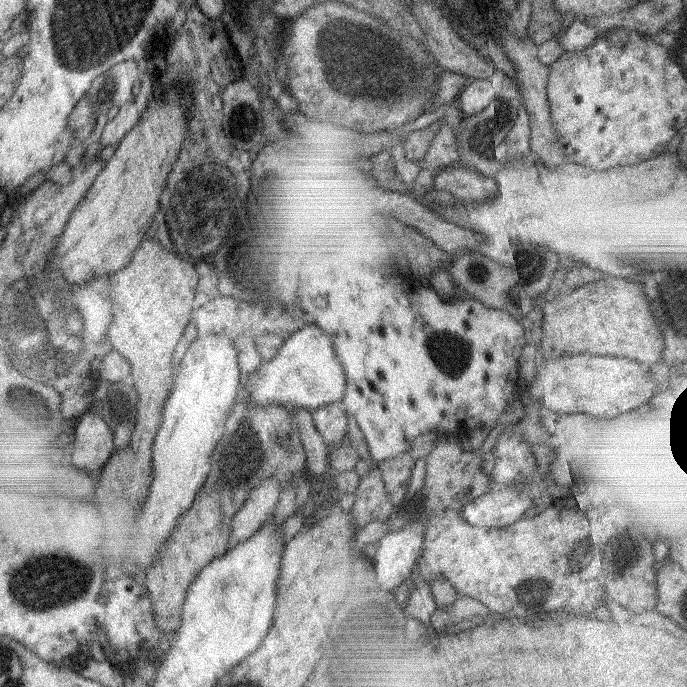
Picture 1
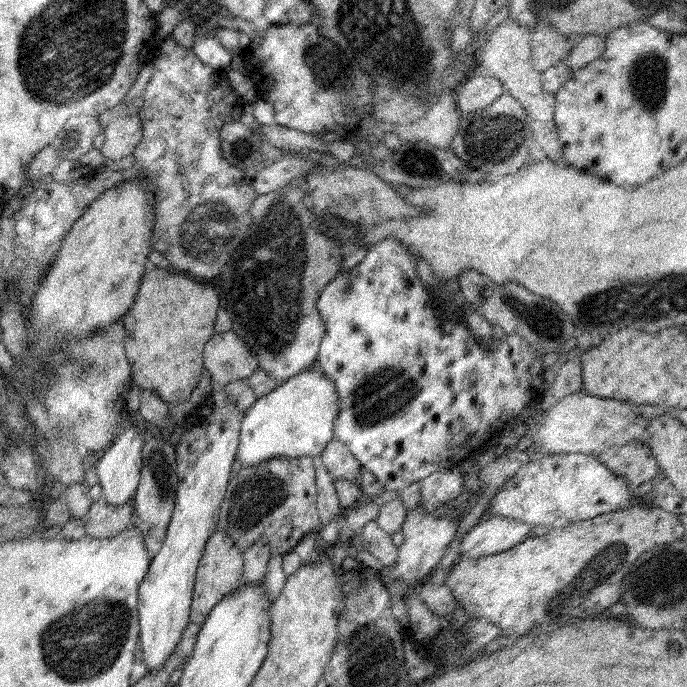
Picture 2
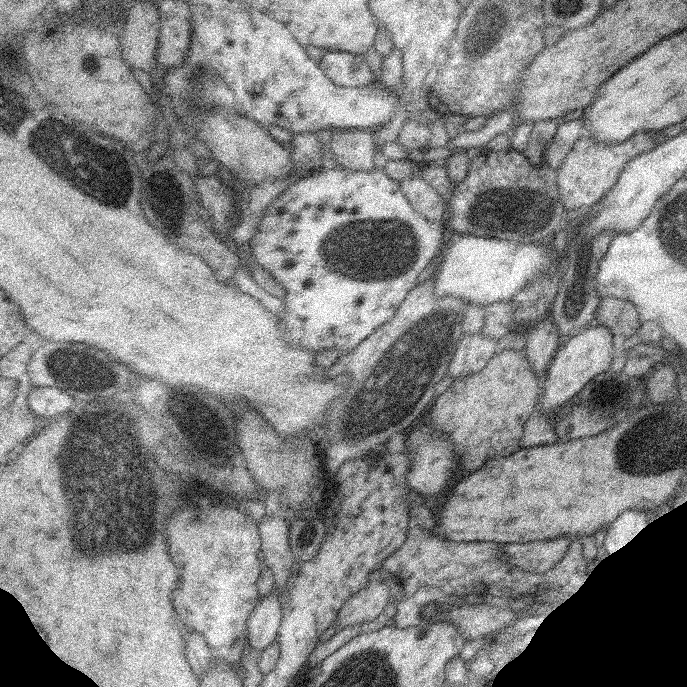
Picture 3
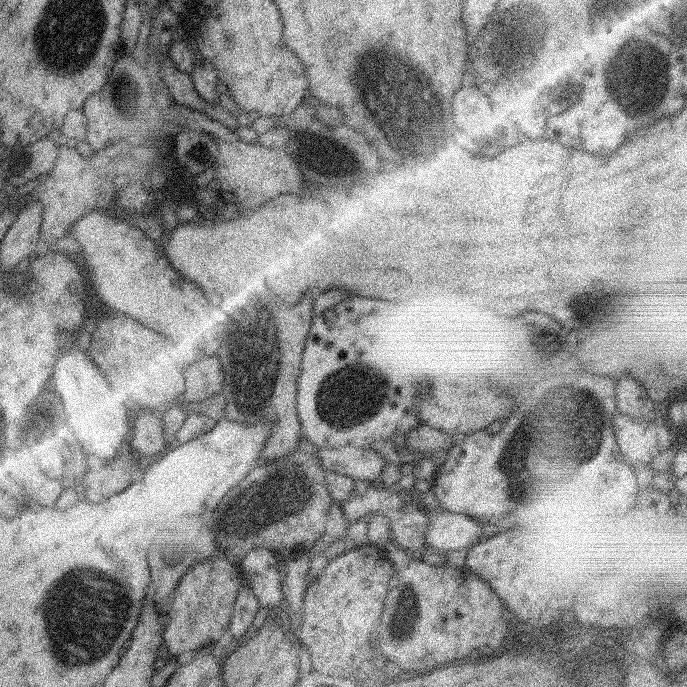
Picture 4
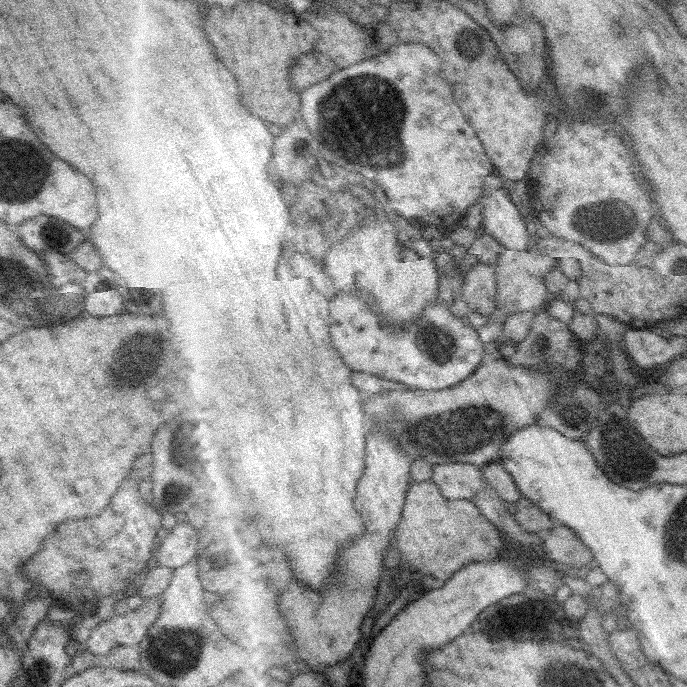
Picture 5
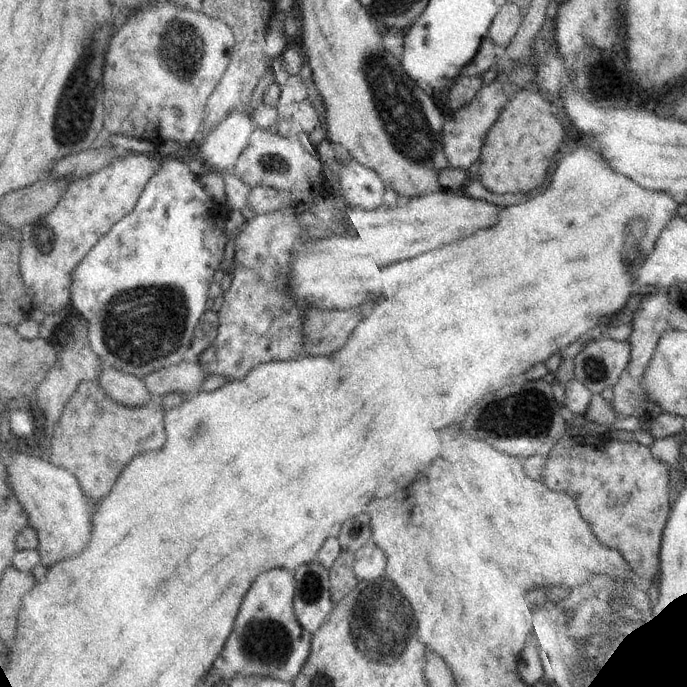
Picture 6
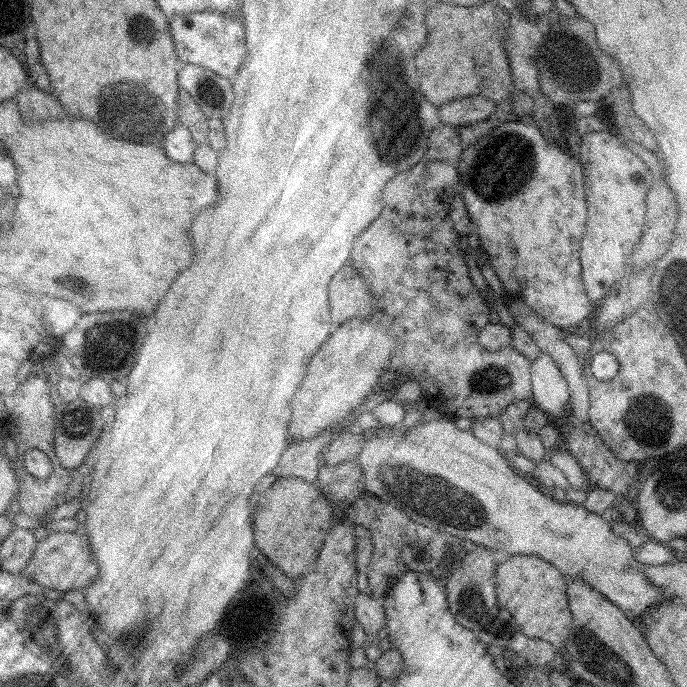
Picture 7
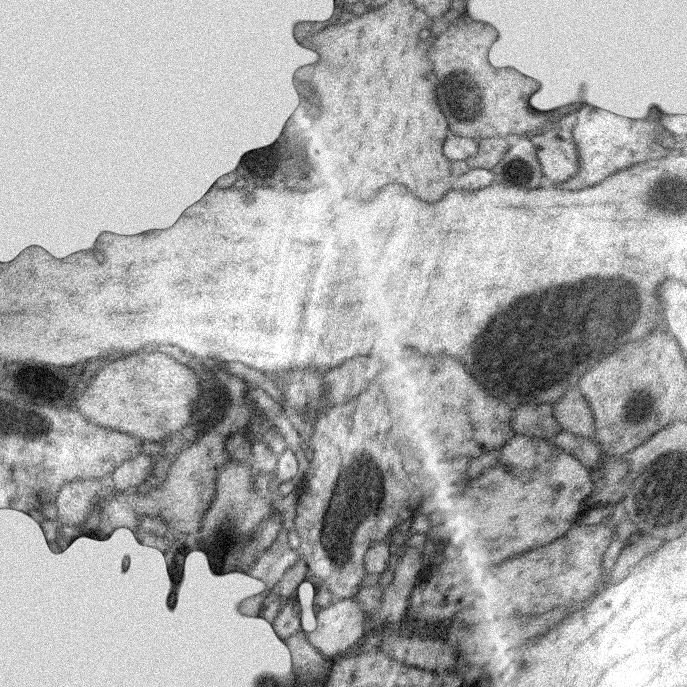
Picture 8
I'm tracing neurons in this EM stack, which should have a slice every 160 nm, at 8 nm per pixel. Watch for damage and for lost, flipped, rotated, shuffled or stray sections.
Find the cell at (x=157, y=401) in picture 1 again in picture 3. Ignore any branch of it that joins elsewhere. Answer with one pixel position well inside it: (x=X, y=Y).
(x=475, y=410)

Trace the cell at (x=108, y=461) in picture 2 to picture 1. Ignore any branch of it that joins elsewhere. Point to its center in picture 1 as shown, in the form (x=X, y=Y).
(x=95, y=446)

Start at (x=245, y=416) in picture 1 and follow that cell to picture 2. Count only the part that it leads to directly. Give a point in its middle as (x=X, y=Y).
(x=252, y=511)

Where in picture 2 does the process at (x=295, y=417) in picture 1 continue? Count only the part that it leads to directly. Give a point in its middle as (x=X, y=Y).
(x=329, y=507)

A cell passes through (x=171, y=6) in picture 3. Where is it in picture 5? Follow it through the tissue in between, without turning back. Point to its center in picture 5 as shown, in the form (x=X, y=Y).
(x=345, y=42)

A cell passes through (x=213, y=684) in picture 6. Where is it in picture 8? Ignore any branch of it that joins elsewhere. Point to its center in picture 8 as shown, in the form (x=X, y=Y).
(x=557, y=151)

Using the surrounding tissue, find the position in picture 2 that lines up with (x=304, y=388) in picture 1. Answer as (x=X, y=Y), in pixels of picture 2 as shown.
(x=325, y=422)

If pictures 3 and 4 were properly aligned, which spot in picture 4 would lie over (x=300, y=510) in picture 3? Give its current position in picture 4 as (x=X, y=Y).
(x=237, y=164)

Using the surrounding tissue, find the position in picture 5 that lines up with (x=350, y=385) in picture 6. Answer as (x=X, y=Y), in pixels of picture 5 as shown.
(x=281, y=306)

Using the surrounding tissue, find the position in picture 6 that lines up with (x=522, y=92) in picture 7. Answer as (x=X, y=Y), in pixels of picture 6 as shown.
(x=85, y=378)

